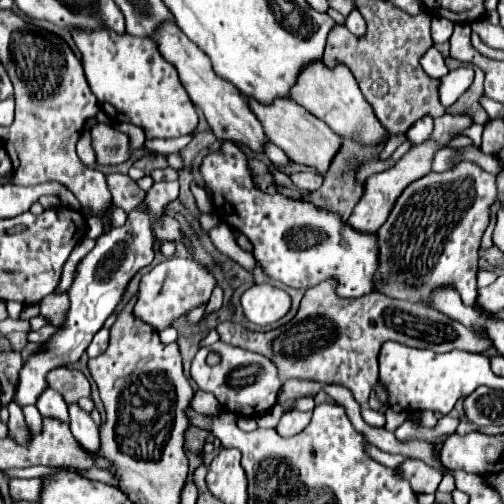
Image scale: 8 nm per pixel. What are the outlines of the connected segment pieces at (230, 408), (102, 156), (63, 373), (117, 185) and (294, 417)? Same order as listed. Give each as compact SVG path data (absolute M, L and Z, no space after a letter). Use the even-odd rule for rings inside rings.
M223 342L201 348L197 352L191 364L191 378L197 382L199 390L211 392L227 412L233 412L237 416L257 416L261 412L267 412L275 406L277 394L283 386L283 382L279 380L279 372L269 358ZM213 352L219 356L219 362L211 366L207 364L207 356Z
M97 124L91 128L93 148L97 152L97 164L121 164L129 158L129 136L115 130L109 124Z
M55 368L47 374L47 384L57 390L67 404L75 402L75 398L91 396L89 392L89 380L79 370L71 368Z
M109 174L107 184L113 196L113 204L123 208L127 214L137 210L145 200L145 190L141 190L129 176L125 174Z
M291 410L287 412L279 424L275 426L275 430L281 434L281 436L295 436L297 432L301 432L311 420L311 412L301 412L301 410Z

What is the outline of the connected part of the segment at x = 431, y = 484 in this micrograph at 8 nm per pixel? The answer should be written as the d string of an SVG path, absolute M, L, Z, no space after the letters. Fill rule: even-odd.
M407 460L399 466L399 470L411 482L411 488L415 492L435 492L443 478L437 468L425 464L423 460Z

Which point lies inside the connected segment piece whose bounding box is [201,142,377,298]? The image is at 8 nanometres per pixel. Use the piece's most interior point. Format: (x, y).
(298, 244)

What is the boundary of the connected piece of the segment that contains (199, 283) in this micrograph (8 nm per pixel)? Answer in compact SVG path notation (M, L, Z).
M169 258L141 278L139 298L135 302L133 314L139 320L151 324L155 330L163 330L171 326L175 318L187 314L191 308L197 308L201 302L209 300L215 286L217 286L215 276L199 260Z

